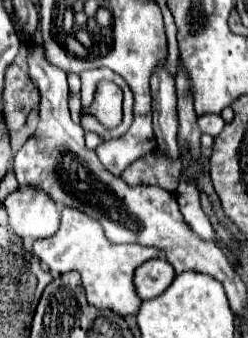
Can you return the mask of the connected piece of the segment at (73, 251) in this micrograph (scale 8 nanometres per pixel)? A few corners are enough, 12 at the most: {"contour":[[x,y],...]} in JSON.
{"contour":[[65,207],[35,241],[53,273],[79,271],[87,303],[135,315],[139,263],[159,255],[111,243],[101,225]]}

